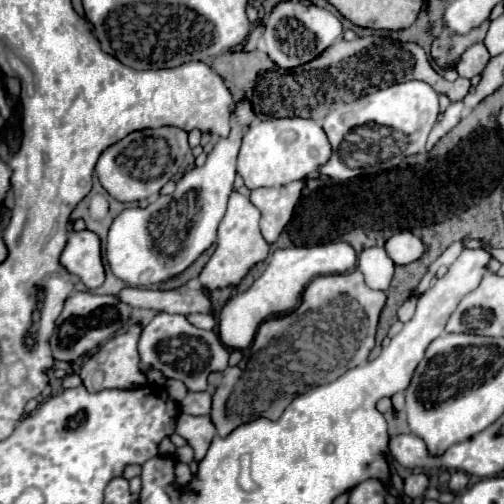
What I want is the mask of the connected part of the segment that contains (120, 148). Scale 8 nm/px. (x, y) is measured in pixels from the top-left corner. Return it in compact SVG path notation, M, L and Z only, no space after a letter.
M178 127L142 129L126 135L122 141L110 145L96 163L96 177L102 187L118 201L140 201L158 193L184 165L188 147L188 135Z

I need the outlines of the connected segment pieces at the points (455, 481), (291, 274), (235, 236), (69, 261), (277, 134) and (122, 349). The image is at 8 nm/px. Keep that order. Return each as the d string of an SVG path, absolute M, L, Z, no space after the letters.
M454 471L450 477L450 489L452 491L462 491L468 485L468 475L462 471Z
M328 243L314 247L290 247L278 249L270 257L270 265L266 271L252 283L252 287L244 293L236 293L230 297L218 313L218 335L222 343L230 349L246 349L254 341L254 335L262 321L268 317L290 313L298 301L302 289L318 275L334 275L346 273L356 267L356 253L346 243Z
M234 191L230 195L228 201L228 211L224 215L224 219L220 221L218 227L218 241L216 241L216 251L210 257L210 261L204 265L202 273L200 273L200 285L206 291L216 291L216 289L226 289L226 287L238 287L240 281L246 277L246 273L260 261L264 261L268 257L270 245L264 241L262 233L260 233L260 213L258 209L250 203L248 197L240 195L238 191Z
M72 231L68 245L62 251L60 263L82 279L88 289L96 289L104 283L104 265L100 251L100 237L92 231Z
M268 119L252 123L244 133L242 147L238 153L238 173L248 189L258 187L280 187L290 181L304 179L318 167L326 165L332 155L330 141L324 129L312 119Z
M130 327L124 335L118 335L104 343L98 353L82 363L80 379L88 391L102 391L102 389L134 389L146 385L146 377L140 373L140 357L138 357L138 337L140 327Z

